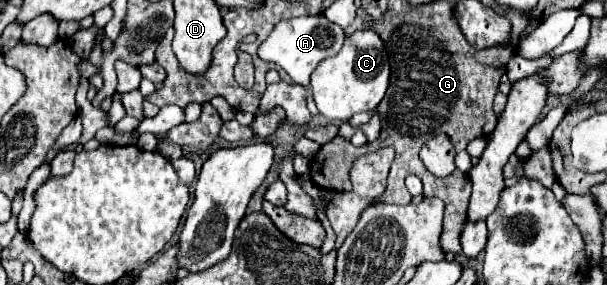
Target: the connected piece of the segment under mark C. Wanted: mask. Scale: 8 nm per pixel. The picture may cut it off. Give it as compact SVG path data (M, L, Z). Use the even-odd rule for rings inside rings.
M373 30L347 36L341 52L325 58L311 74L311 92L319 112L331 122L347 122L357 112L375 112L389 86L389 60L381 38Z

